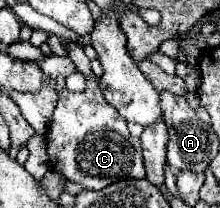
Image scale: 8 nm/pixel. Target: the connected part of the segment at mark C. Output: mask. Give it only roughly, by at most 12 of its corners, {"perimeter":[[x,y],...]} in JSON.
{"perimeter":[[86,75],[60,93],[48,159],[100,191],[144,179],[140,139]]}

